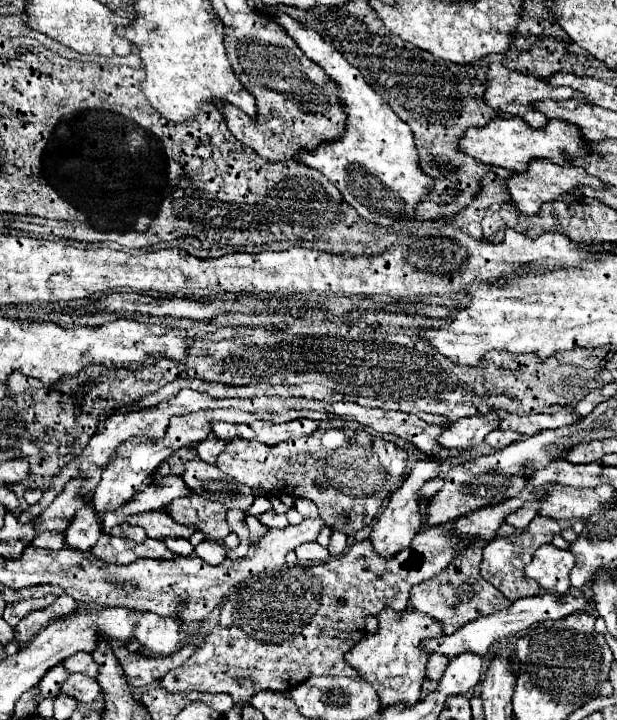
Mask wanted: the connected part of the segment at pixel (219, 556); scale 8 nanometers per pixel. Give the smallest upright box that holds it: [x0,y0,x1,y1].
[195,540,227,564]

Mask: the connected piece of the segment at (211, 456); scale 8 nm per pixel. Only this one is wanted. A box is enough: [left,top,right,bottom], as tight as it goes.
[197,438,225,464]

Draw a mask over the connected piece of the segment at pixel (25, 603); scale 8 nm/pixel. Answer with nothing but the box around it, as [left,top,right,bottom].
[3,596,55,628]

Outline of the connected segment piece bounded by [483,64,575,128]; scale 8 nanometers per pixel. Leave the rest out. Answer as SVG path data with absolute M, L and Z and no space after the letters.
M489 64L487 66L487 78L485 80L487 80L487 88L483 92L483 102L487 106L499 110L501 114L523 118L525 124L529 124L531 128L543 128L547 124L547 118L543 114L535 112L533 106L531 106L531 102L545 100L545 98L575 98L575 90L571 90L571 88L555 88L555 86L549 86L541 78L535 78L531 74L521 74L521 72L507 70L501 64Z

